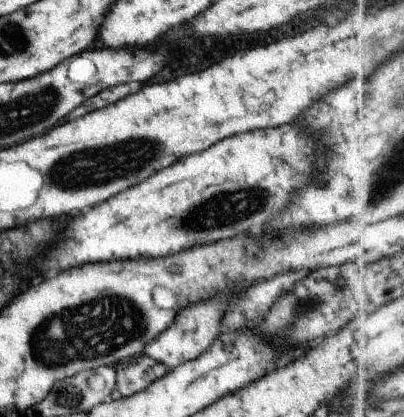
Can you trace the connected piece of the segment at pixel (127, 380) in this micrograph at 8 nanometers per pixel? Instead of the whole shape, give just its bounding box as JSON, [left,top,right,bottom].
[114,355,168,398]

